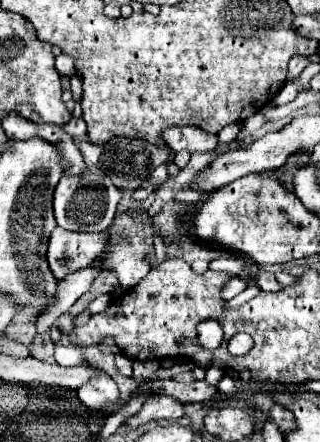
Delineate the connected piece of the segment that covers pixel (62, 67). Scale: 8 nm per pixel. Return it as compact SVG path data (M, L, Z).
M60 53L58 57L56 57L56 69L62 73L62 75L74 75L74 57L72 55L68 55L68 53Z

